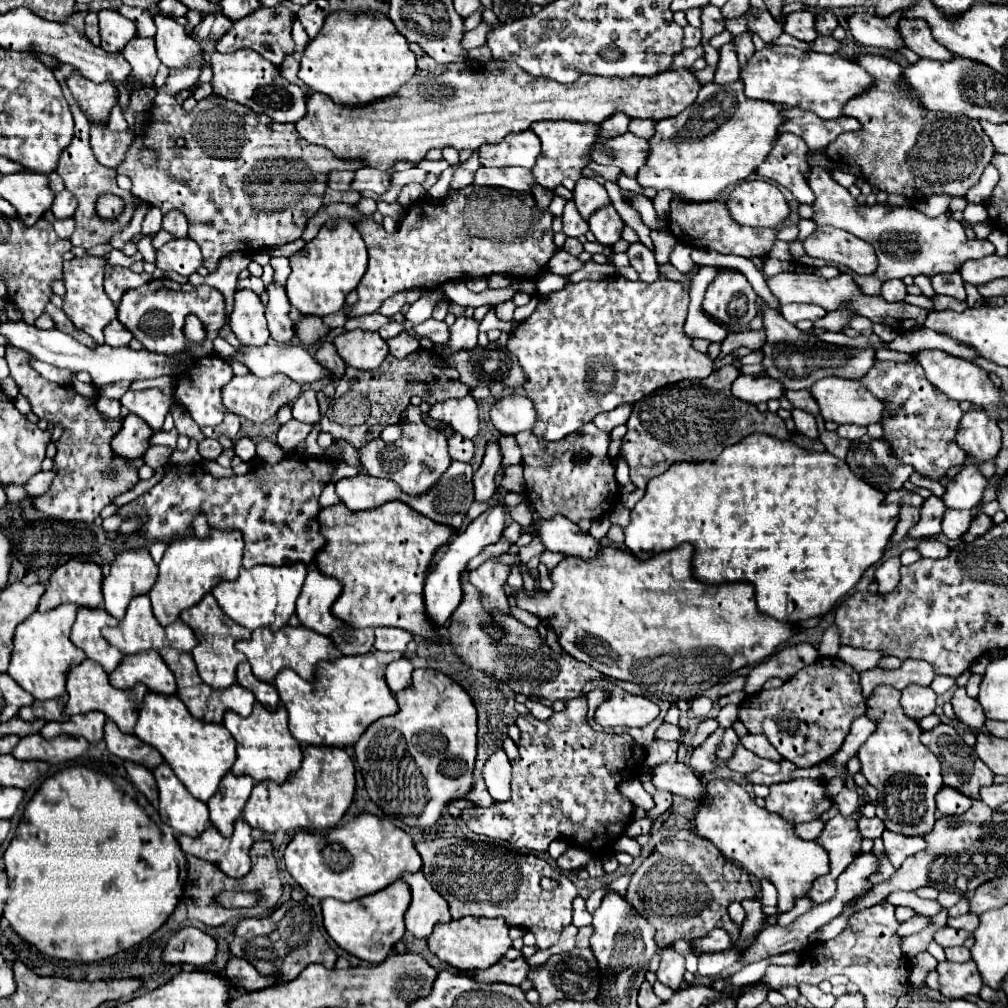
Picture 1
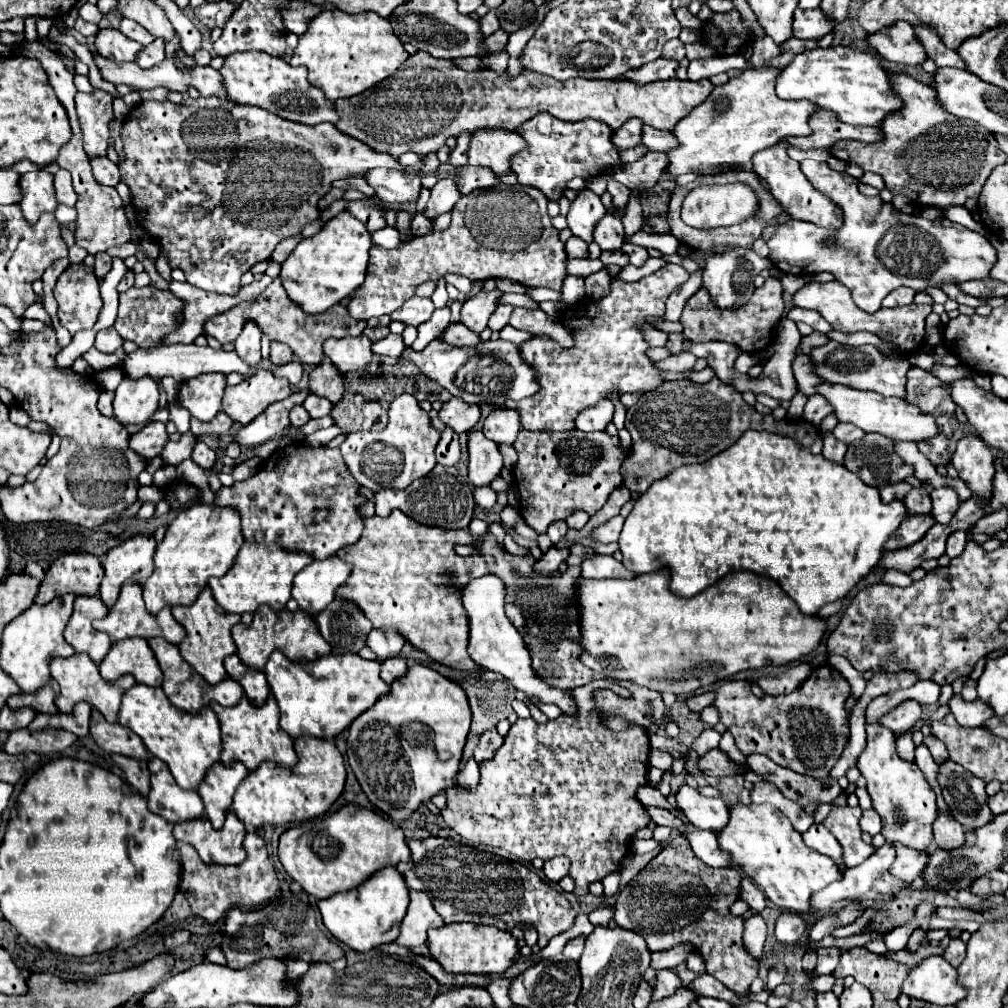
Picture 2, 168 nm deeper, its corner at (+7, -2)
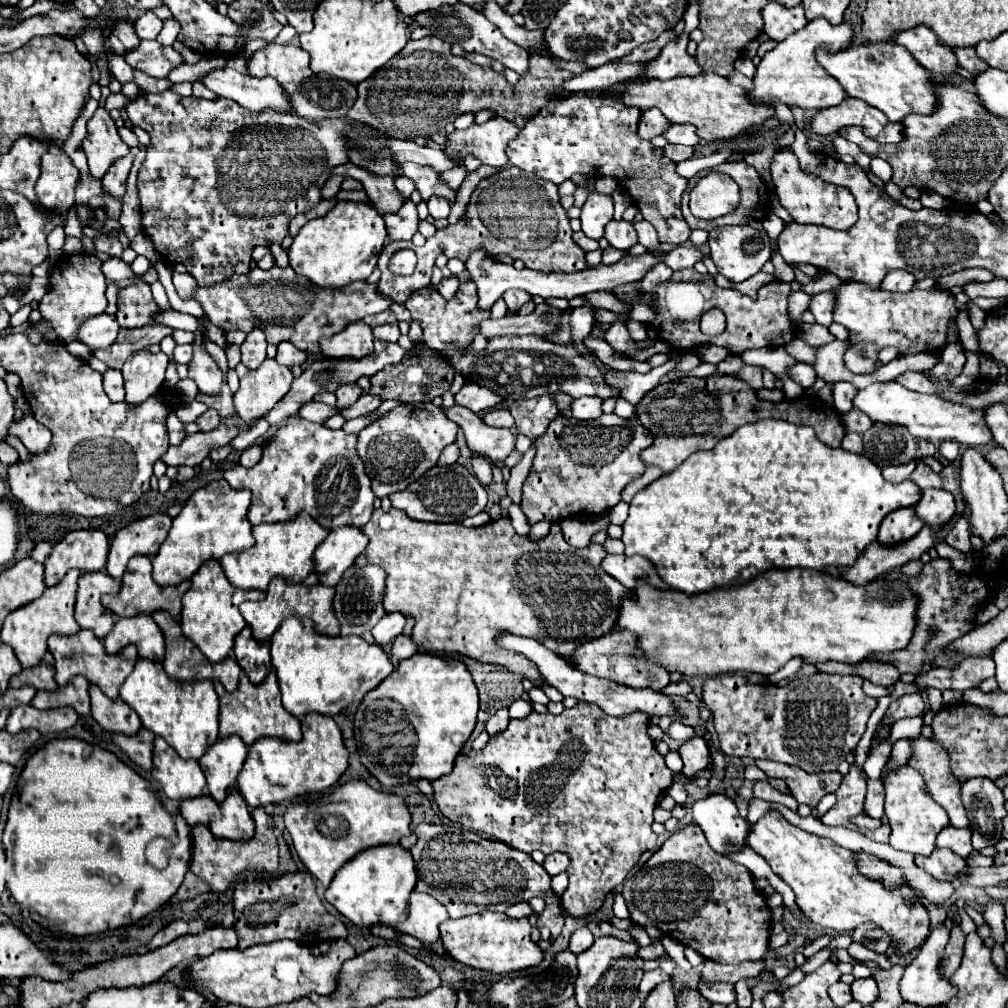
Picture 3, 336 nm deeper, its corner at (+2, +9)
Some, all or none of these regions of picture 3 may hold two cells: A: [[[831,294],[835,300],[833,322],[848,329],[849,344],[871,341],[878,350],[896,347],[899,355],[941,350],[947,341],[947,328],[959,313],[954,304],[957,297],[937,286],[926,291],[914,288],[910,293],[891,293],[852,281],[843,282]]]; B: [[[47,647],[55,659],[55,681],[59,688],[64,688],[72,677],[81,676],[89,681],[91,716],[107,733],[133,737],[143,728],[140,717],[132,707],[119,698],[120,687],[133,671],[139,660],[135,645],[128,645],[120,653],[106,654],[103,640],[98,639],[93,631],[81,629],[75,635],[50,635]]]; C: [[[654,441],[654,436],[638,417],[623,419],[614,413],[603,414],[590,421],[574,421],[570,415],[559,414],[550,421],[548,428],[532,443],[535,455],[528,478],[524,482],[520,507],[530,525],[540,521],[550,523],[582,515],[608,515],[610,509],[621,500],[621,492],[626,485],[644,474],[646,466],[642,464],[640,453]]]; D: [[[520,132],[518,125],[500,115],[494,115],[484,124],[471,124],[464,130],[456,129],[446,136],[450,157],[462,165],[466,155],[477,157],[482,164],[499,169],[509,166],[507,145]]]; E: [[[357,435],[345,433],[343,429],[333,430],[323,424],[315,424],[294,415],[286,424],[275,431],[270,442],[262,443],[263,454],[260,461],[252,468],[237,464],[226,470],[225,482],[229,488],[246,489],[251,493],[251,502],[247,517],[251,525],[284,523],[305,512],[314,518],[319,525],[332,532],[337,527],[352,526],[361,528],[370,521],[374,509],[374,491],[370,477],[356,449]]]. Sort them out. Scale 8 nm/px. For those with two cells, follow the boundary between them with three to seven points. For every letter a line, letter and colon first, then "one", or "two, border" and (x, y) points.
A: one
B: two, border (90, 684), (95, 684), (110, 698), (118, 698)
C: one
D: one
E: one

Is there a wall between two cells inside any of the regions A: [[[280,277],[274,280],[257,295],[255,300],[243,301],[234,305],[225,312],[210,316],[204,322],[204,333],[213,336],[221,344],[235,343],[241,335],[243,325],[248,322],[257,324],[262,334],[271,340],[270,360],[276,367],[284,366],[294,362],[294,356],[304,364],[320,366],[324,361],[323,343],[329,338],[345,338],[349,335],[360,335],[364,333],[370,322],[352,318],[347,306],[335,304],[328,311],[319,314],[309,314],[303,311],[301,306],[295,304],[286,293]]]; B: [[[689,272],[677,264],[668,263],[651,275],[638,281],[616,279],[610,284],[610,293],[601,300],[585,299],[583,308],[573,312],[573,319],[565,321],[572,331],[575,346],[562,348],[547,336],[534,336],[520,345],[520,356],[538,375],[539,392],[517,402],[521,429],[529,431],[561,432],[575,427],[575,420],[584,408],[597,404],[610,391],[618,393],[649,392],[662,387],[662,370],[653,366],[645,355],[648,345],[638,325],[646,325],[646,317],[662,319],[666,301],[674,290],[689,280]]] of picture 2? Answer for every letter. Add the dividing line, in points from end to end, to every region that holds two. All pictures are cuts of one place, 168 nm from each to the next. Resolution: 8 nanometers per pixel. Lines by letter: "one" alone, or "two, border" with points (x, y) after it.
A: two, border (271, 341), (287, 343), (294, 355)
B: one

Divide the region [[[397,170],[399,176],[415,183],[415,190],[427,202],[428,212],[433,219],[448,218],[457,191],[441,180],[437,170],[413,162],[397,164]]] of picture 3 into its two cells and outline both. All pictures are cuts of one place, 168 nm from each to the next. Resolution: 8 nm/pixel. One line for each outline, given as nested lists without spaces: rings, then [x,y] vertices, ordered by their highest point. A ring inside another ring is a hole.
[[[413,162],[397,164],[397,170],[399,176],[404,176],[415,183],[415,190],[425,202],[435,196],[447,199],[450,204],[455,202],[457,191],[441,180],[437,170]]]
[[[432,197],[427,202],[428,212],[433,219],[448,218],[450,214],[450,202],[443,197]]]

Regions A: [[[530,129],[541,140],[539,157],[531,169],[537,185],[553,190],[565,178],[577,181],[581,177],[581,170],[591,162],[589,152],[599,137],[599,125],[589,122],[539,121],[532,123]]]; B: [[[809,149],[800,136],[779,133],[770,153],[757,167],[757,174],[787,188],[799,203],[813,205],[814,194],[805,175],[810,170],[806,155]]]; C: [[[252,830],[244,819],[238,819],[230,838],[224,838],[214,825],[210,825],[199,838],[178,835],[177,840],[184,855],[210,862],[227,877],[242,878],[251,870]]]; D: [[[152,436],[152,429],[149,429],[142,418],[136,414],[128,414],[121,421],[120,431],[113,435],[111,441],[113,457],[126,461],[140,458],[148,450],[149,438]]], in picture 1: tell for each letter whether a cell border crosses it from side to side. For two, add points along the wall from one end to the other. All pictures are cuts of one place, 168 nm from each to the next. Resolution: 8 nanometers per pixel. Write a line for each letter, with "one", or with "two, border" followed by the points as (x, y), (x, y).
A: one
B: one
C: one
D: one

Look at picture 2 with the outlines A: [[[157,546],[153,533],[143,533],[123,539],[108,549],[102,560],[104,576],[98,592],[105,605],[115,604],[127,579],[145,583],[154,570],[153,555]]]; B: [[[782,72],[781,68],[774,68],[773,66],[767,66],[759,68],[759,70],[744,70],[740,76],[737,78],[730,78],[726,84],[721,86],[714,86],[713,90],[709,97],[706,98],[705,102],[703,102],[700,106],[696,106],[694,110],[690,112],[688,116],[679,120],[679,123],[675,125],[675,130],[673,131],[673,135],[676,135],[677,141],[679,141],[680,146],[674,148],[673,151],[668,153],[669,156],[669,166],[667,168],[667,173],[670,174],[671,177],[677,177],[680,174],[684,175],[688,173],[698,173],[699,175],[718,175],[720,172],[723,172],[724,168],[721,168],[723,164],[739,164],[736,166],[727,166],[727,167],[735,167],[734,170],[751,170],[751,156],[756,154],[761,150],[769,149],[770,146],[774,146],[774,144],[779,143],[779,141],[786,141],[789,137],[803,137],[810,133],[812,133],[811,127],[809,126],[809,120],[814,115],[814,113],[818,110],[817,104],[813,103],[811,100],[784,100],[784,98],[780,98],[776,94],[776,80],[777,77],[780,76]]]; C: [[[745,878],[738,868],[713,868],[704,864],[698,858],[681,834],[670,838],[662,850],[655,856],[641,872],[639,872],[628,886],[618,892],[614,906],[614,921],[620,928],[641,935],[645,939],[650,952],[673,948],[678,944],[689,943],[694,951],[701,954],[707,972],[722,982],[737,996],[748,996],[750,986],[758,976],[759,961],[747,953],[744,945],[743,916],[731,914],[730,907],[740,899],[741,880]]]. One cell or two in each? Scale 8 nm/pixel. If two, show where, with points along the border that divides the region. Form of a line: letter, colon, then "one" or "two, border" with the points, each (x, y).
A: one
B: one
C: one

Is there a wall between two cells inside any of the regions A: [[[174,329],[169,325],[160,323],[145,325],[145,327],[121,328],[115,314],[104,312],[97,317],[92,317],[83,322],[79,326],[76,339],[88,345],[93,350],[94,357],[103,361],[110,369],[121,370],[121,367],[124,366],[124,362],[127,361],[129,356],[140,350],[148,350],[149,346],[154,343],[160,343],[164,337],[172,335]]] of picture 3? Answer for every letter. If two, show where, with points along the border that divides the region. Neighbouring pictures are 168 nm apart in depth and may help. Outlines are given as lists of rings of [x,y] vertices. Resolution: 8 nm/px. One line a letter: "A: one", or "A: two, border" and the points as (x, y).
A: two, border (121, 328), (117, 332), (115, 340), (108, 347), (95, 348), (93, 350)

